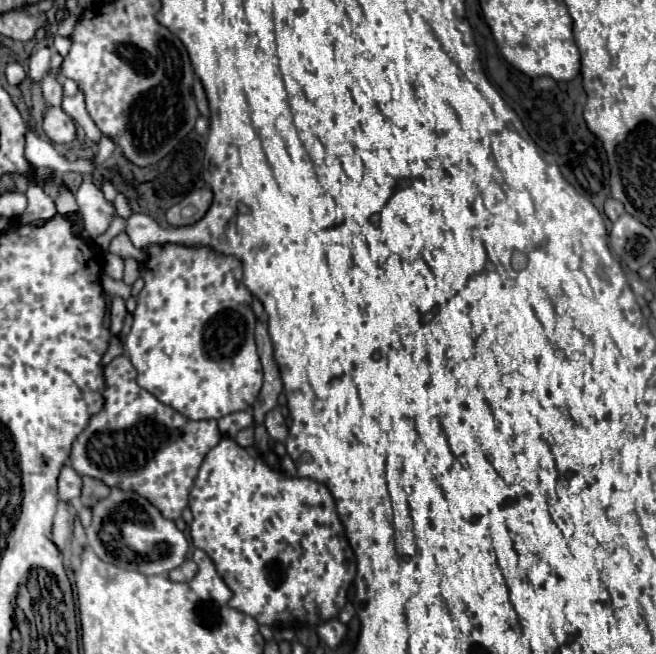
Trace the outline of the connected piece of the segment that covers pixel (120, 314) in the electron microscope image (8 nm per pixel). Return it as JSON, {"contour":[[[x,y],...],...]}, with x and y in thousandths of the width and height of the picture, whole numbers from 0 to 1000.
{"contour":[[[181,454],[172,456],[166,471],[166,482],[168,506],[177,512],[184,506],[189,488],[194,482],[191,460]]]}

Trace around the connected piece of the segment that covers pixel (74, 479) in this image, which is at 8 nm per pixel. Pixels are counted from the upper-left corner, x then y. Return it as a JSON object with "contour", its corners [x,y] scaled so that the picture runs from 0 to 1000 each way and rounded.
{"contour":[[[101,708],[91,720],[91,729],[88,729],[88,757],[95,766],[110,766],[122,757],[122,748],[125,748],[125,732],[122,726]]]}

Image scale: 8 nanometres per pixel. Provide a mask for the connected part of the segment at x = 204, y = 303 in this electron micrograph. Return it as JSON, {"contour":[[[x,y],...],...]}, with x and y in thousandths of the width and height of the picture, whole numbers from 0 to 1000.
{"contour":[[[253,372],[253,375],[229,375],[226,378],[229,396],[226,402],[216,405],[216,427],[220,427],[220,442],[210,451],[210,466],[204,476],[204,494],[201,503],[192,515],[192,540],[204,558],[204,564],[210,567],[210,589],[220,592],[223,598],[229,598],[238,610],[244,610],[250,619],[259,619],[262,625],[268,625],[271,631],[277,631],[287,641],[338,641],[351,631],[360,628],[372,628],[378,625],[396,595],[399,595],[399,558],[396,558],[396,546],[390,537],[390,524],[387,524],[387,497],[390,497],[390,485],[384,479],[384,448],[375,442],[375,436],[369,433],[369,405],[360,393],[341,393],[326,387],[323,381],[287,381],[280,375],[265,375],[265,372]]]}

